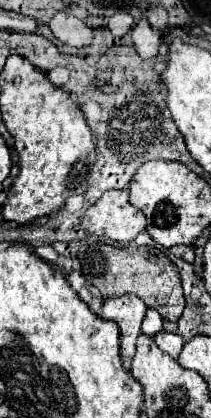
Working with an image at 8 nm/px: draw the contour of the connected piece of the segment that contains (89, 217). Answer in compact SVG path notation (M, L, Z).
M110 190L82 214L82 228L116 242L130 242L146 228L144 214L128 202L126 190Z

